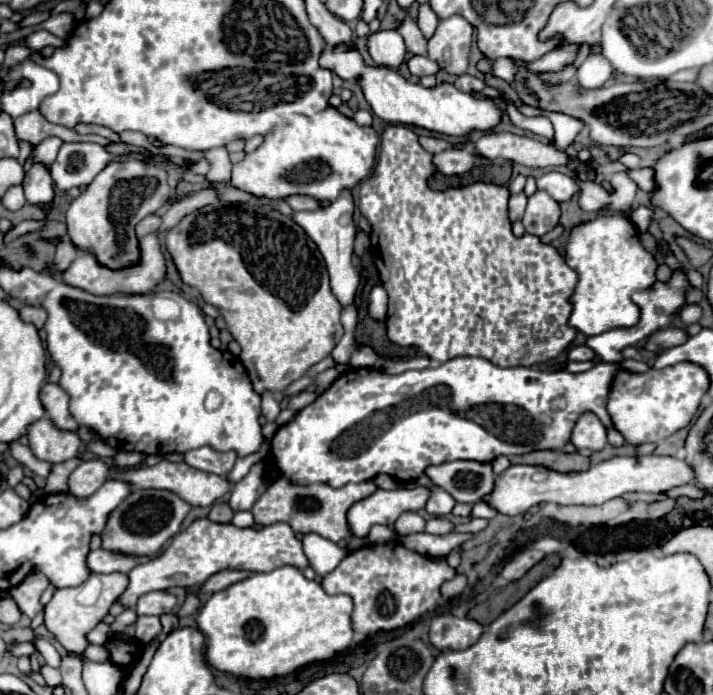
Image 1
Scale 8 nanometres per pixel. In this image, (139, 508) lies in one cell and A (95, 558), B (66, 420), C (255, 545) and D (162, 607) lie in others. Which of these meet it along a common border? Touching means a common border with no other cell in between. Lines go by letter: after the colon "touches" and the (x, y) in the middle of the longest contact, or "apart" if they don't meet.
A: touches (124, 554)
B: apart
C: touches (166, 543)
D: apart

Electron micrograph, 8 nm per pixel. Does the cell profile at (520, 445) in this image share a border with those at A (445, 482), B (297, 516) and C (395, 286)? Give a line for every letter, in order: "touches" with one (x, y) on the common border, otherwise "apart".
A: touches (455, 460)
B: touches (324, 482)
C: touches (487, 360)

